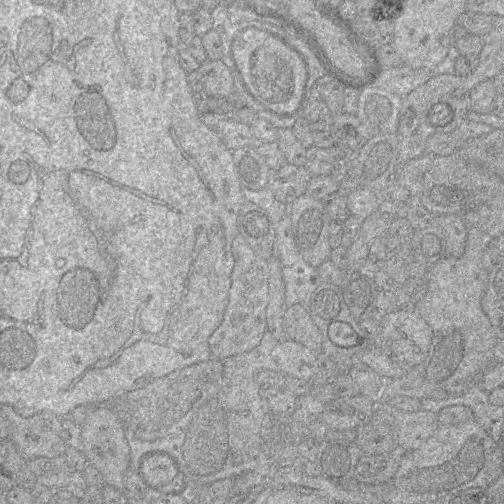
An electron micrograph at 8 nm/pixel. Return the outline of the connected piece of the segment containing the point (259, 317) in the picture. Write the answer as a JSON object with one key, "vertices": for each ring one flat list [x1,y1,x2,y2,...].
{"vertices":[[238,233,232,241,234,267,231,273,229,301,218,328,208,343,213,358,224,360,254,349,267,331,266,311,269,303,269,261,259,257]]}

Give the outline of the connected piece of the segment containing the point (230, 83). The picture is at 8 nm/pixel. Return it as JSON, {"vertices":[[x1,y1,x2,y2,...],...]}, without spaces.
{"vertices":[[207,59,200,64,198,71,202,75,202,84,209,97,228,97,236,91,232,73,221,59]]}

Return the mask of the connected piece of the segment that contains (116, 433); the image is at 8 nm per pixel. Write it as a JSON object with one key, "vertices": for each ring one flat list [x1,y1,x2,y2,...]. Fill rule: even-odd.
{"vertices":[[107,405,93,407,91,413,81,425,81,451,103,475,106,484,124,492,125,476,130,468,130,448,125,429,115,413]]}

